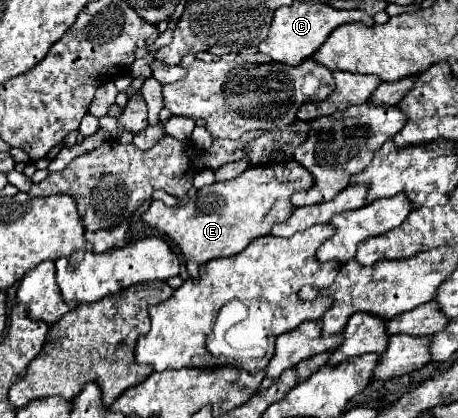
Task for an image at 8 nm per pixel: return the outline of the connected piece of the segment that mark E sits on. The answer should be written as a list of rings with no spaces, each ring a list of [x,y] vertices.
[[[295,160],[281,166],[251,166],[237,178],[203,186],[183,206],[165,206],[161,200],[153,200],[143,214],[143,222],[165,232],[175,244],[179,244],[187,260],[189,276],[197,280],[199,268],[205,262],[221,256],[235,256],[245,250],[251,240],[267,236],[273,224],[279,222],[279,214],[281,222],[289,218],[295,210],[295,206],[289,204],[289,198],[297,190],[309,190],[311,186],[313,176],[309,176],[309,172]]]

